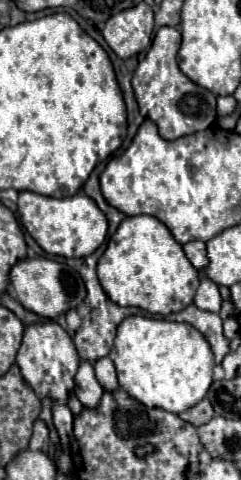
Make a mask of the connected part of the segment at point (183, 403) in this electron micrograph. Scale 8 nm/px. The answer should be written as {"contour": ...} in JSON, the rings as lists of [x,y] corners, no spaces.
{"contour":[[[128,317],[120,323],[112,361],[120,387],[146,407],[184,413],[202,401],[212,383],[214,355],[208,341],[186,323],[170,323],[152,317]]]}

